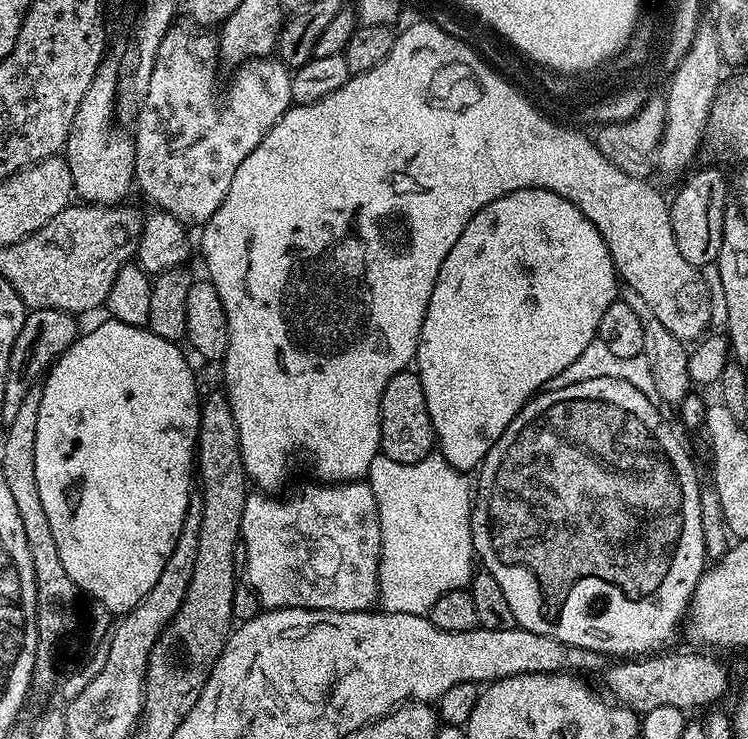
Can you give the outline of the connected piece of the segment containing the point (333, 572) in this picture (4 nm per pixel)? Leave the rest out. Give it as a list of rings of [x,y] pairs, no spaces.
[[[312,482],[301,492],[279,500],[279,495],[269,494],[264,490],[249,491],[242,518],[240,519],[240,538],[242,541],[243,567],[246,566],[246,582],[256,592],[261,605],[269,608],[313,608],[314,610],[330,610],[331,612],[366,612],[377,603],[380,583],[378,570],[380,569],[380,519],[378,518],[378,502],[372,493],[372,487],[367,482]]]

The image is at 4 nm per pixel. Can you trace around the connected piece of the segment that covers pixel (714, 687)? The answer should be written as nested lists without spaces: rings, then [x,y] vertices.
[[[672,652],[669,656],[660,655],[664,654],[616,662],[603,673],[605,686],[625,708],[630,708],[637,714],[647,714],[660,708],[700,708],[703,704],[712,704],[723,698],[724,691],[728,688],[728,668],[722,661],[715,660],[712,656],[703,656],[700,652]]]

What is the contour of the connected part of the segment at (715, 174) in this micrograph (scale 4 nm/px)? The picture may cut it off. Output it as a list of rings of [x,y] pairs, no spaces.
[[[700,168],[680,189],[676,192],[676,197],[671,197],[668,209],[670,210],[670,226],[674,226],[674,242],[678,242],[678,251],[682,253],[682,258],[690,262],[698,270],[704,267],[715,265],[719,251],[722,247],[723,216],[724,211],[730,205],[728,199],[728,180],[716,168]]]

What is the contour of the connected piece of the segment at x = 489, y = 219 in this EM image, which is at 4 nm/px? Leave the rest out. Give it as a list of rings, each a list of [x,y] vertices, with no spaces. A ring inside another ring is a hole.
[[[523,188],[498,197],[482,210],[478,210],[478,214],[474,214],[466,230],[462,230],[458,242],[454,242],[450,254],[446,254],[442,262],[442,270],[438,270],[438,278],[430,294],[426,318],[422,322],[422,334],[416,347],[414,361],[415,371],[419,375],[422,390],[426,394],[426,410],[430,410],[430,422],[436,432],[439,455],[443,456],[446,462],[450,462],[450,466],[454,466],[459,472],[465,474],[471,473],[471,468],[472,471],[479,469],[484,463],[486,454],[494,446],[494,442],[498,442],[506,426],[510,426],[510,422],[524,409],[524,405],[547,386],[550,378],[566,370],[566,366],[570,366],[570,362],[574,362],[574,358],[578,358],[578,354],[582,354],[582,350],[586,350],[586,346],[590,346],[592,340],[597,339],[602,314],[606,314],[608,307],[618,299],[616,284],[618,285],[616,267],[602,234],[598,234],[590,218],[586,218],[586,214],[582,214],[582,210],[574,206],[574,202],[550,190]]]

